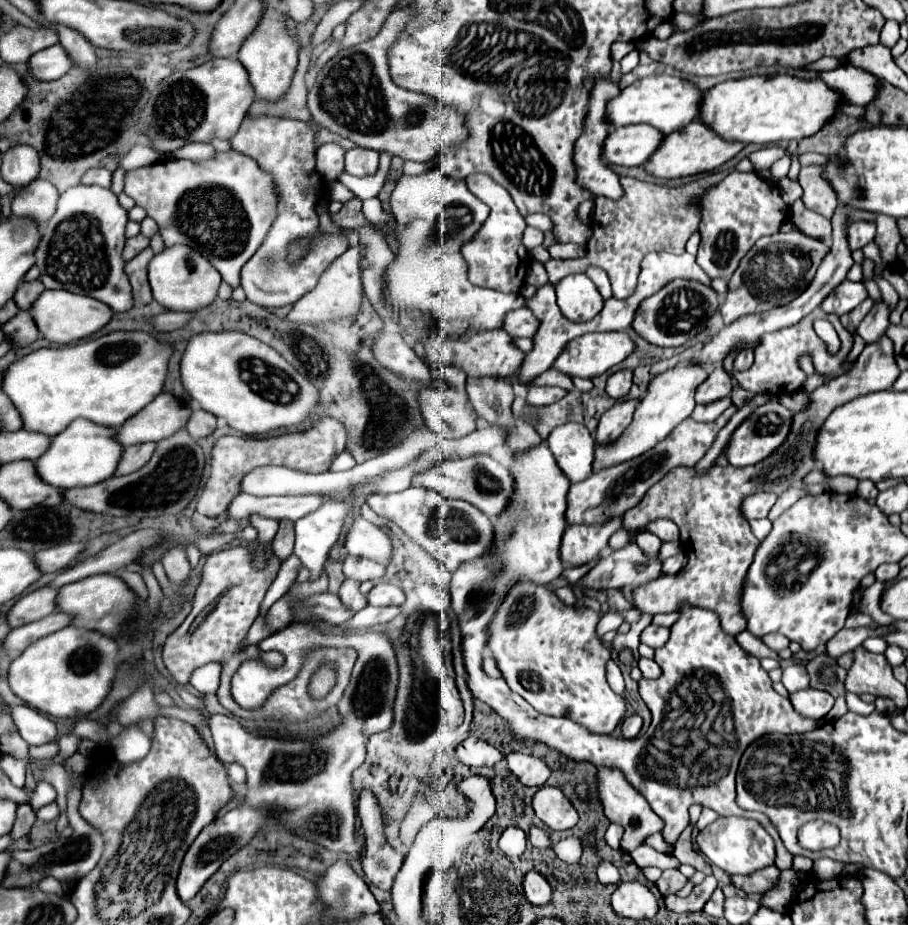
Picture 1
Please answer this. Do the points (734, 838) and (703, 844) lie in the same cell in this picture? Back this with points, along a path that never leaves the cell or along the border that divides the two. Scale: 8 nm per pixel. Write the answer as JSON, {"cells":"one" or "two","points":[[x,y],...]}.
{"cells":"one","points":[[717,855]]}

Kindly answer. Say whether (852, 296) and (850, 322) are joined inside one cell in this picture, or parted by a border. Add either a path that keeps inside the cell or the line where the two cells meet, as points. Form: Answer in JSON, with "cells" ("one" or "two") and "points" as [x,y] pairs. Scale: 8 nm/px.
{"cells":"two","points":[[840,317],[854,310],[868,297]]}

